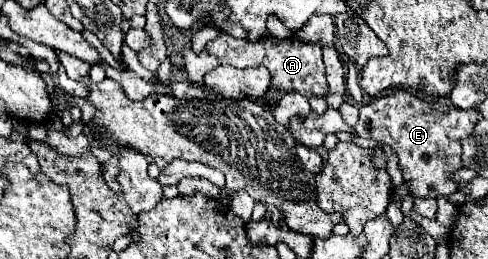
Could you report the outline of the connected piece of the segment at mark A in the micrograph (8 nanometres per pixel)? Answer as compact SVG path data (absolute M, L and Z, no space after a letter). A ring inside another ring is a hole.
M221 33L217 39L209 41L205 49L211 55L215 55L223 65L231 65L231 67L263 65L271 73L271 87L267 91L267 101L271 107L275 107L277 101L287 91L299 91L305 97L327 95L327 79L325 79L325 67L323 67L319 45L303 43L299 39L277 39L271 35L261 37L259 41L247 41L247 39L235 39L227 33Z

